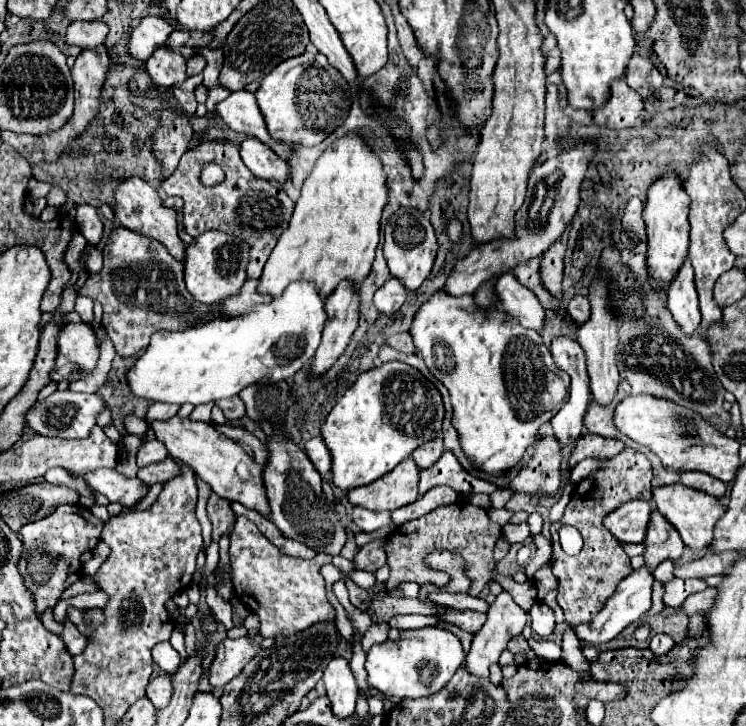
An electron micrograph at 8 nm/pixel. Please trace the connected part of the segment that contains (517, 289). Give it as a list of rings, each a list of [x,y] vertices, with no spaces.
[[[504,272],[504,274],[500,274],[500,278],[496,282],[496,292],[502,302],[504,312],[518,318],[518,322],[524,328],[542,330],[546,310],[544,310],[544,306],[540,306],[538,298],[536,298],[536,294],[532,294],[532,290],[524,290],[524,286],[520,286],[520,282],[516,282],[516,278],[512,278],[512,274]]]

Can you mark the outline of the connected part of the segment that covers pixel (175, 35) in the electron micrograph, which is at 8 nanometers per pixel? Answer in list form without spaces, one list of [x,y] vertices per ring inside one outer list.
[[[175,29],[168,40],[166,40],[165,46],[169,46],[172,49],[179,49],[184,46],[187,40],[190,38],[190,32],[182,29]]]

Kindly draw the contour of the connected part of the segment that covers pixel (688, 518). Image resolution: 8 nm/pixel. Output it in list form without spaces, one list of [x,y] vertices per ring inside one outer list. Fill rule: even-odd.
[[[672,484],[672,486],[652,488],[652,500],[656,504],[656,510],[680,532],[688,548],[698,552],[710,546],[714,524],[724,514],[724,506],[720,504],[718,498],[708,498],[708,494],[700,494],[698,490],[692,490],[684,484]]]

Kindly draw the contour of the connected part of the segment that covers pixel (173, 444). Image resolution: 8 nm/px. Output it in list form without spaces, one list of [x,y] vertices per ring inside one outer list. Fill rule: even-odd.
[[[174,416],[170,420],[148,422],[148,426],[154,430],[154,436],[166,446],[168,454],[192,466],[196,476],[200,476],[212,488],[214,494],[230,502],[240,502],[246,508],[258,510],[260,514],[268,516],[268,500],[262,484],[262,470],[260,466],[256,466],[254,458],[250,458],[242,450],[238,442],[230,440],[228,436],[224,436],[206,422],[196,422],[190,418]]]

